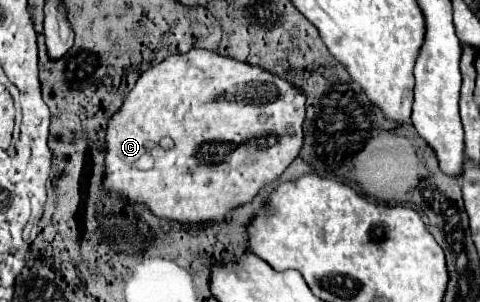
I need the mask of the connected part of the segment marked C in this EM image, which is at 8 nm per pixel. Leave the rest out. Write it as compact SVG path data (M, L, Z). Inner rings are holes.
M193 48L191 52L183 56L169 56L161 64L151 66L141 74L135 88L125 98L121 110L111 118L107 128L107 154L105 154L105 168L107 176L103 180L103 188L111 190L111 194L125 196L127 202L141 202L151 208L155 216L171 218L179 222L217 222L221 220L229 210L249 202L265 184L277 180L283 170L297 158L303 146L303 122L305 122L305 94L301 94L299 88L285 82L283 78L277 78L275 74L269 74L267 70L261 70L261 66L253 66L247 62L237 62L233 58L221 56L211 50Z

